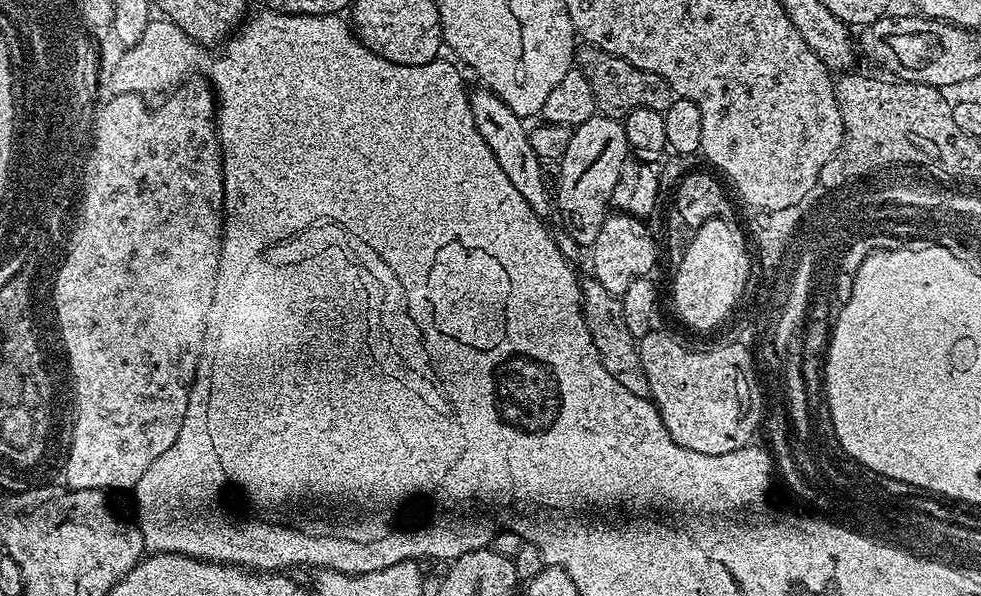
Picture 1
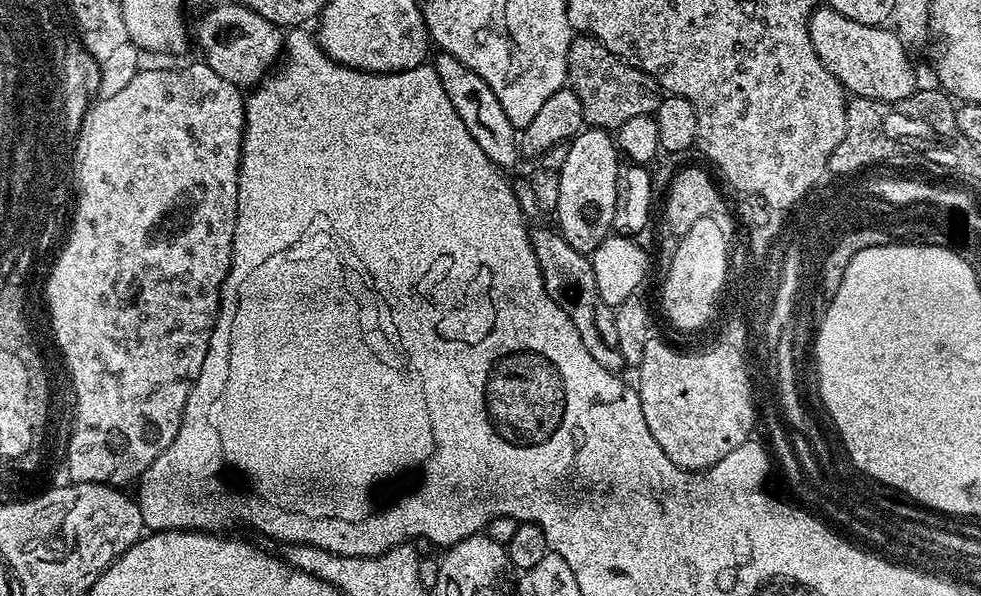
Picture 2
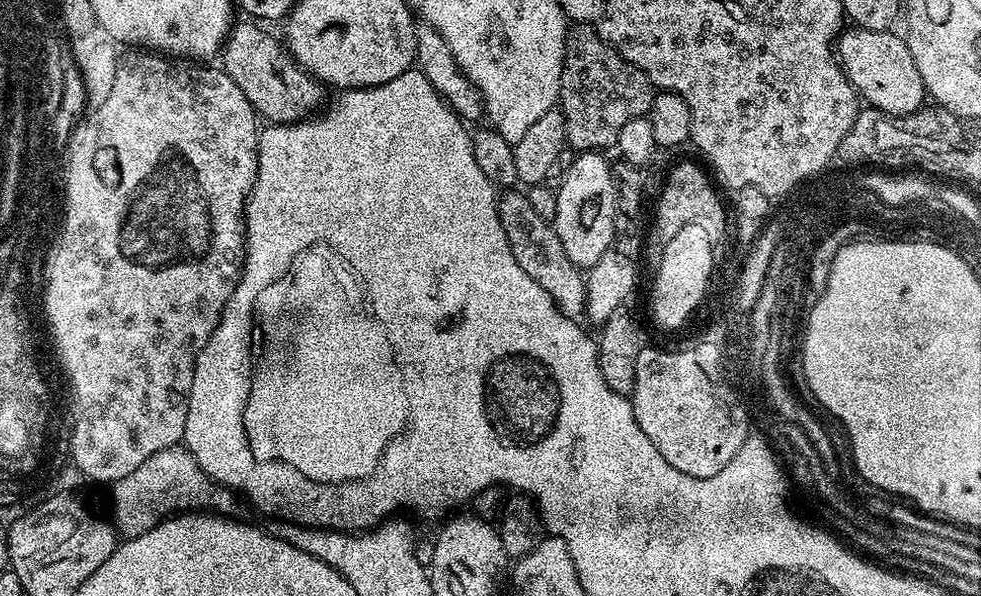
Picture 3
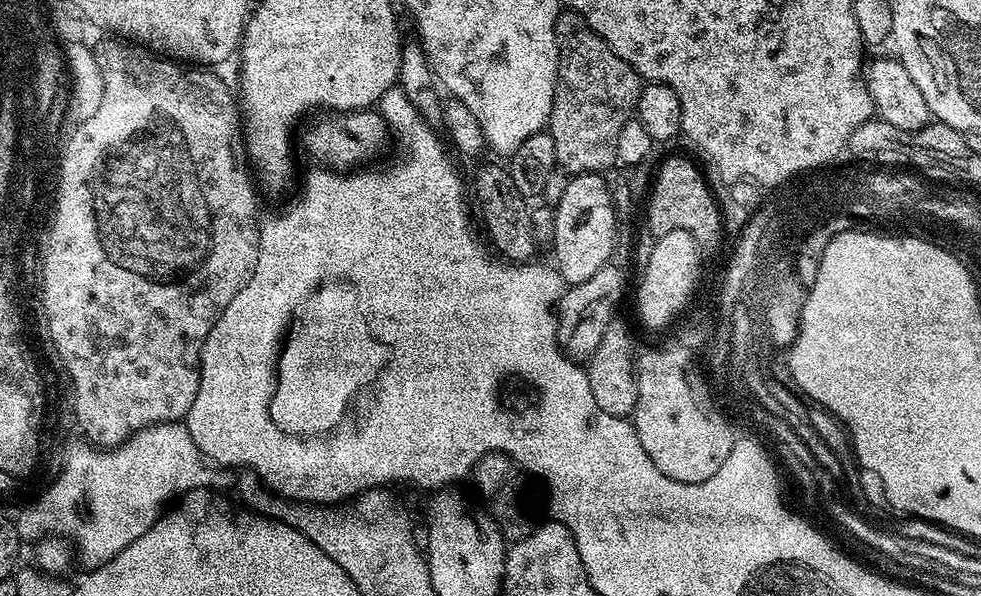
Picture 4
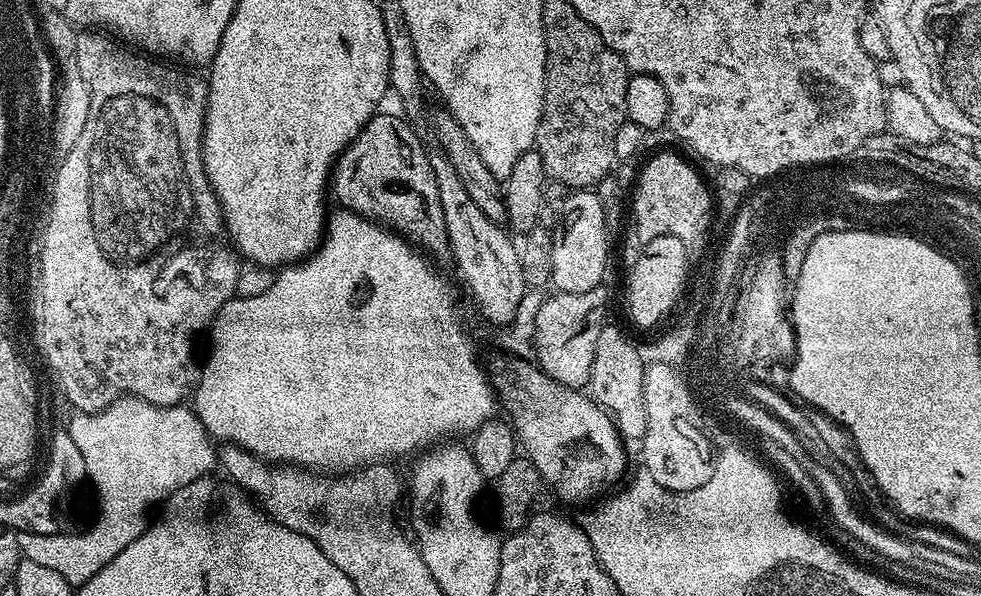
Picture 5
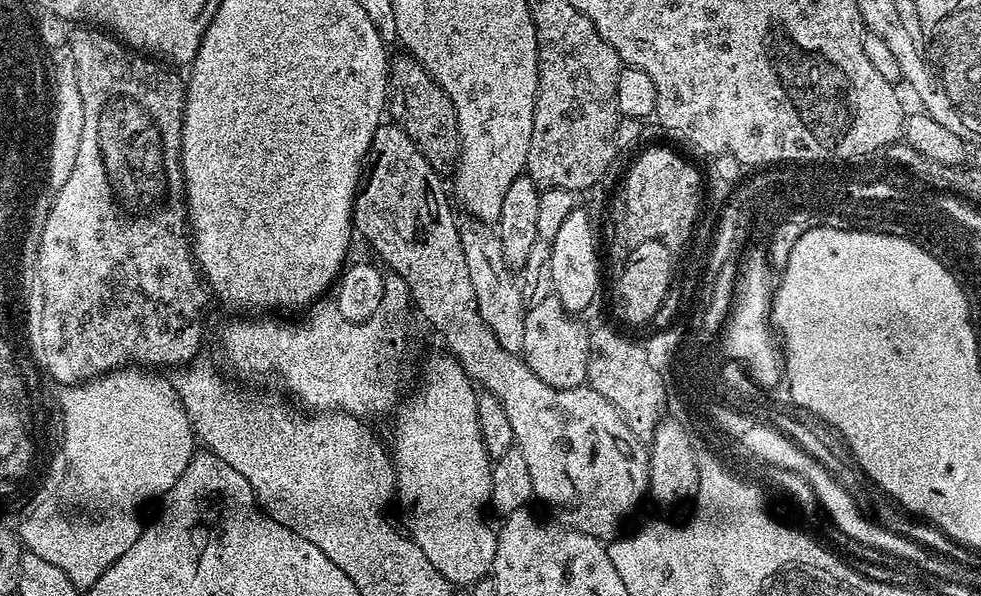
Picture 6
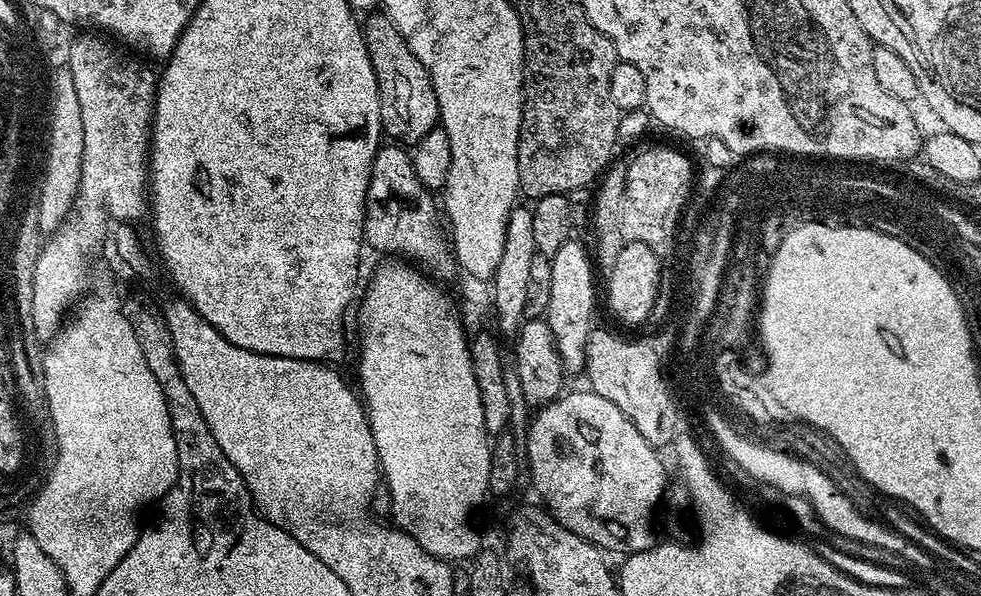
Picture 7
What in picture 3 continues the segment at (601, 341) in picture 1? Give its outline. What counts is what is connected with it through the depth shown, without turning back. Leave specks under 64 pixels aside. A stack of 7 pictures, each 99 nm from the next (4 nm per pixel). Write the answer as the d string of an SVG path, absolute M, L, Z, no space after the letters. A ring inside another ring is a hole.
M523 191L499 193L496 205L502 230L506 230L506 238L518 266L522 266L522 270L526 270L526 274L530 274L530 278L534 278L534 282L538 282L538 286L550 294L564 317L581 321L588 307L585 273L574 262L570 262L570 258L566 258L566 250L562 250L555 227L537 215Z

